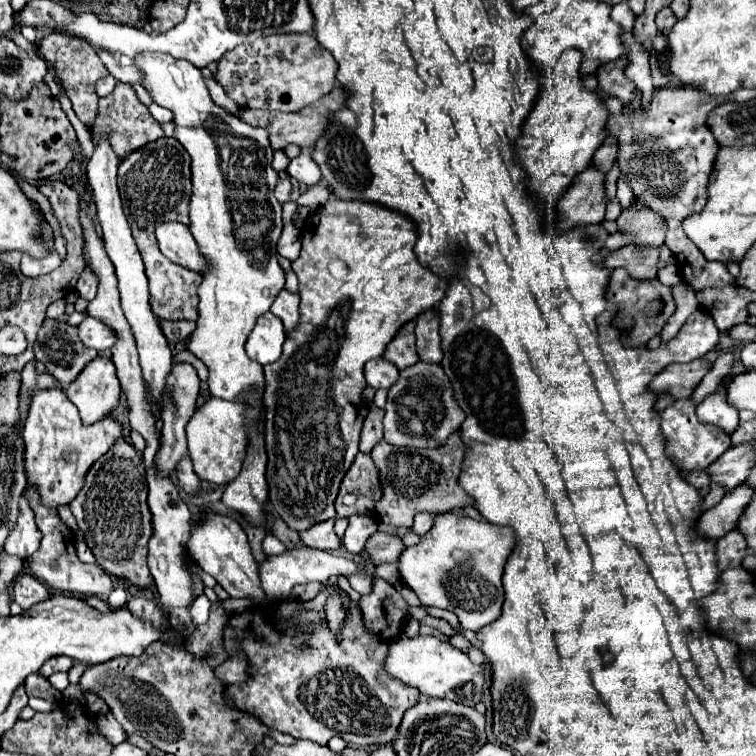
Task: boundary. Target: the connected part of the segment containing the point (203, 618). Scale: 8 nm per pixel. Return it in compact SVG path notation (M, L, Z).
M198 595L192 607L192 617L196 625L204 625L208 621L208 613L210 613L210 601L206 595Z

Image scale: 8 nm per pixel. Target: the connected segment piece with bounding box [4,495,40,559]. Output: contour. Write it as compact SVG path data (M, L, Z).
M22 495L20 497L20 515L4 543L4 549L6 549L6 553L26 559L38 549L38 545L40 545L40 531L36 531L34 511L32 511L28 499Z

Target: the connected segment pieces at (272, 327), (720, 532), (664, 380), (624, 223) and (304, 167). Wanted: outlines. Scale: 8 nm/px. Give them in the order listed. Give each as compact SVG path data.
M268 311L264 313L264 317L260 317L260 321L256 321L256 327L246 341L246 353L252 361L258 361L260 365L274 363L282 353L284 339L286 333L282 321Z
M744 483L726 493L716 507L708 509L708 517L698 519L698 533L708 539L718 540L728 531L736 529L736 523L744 509L748 507L752 495L754 489Z
M694 359L690 363L672 363L662 373L658 373L650 389L662 393L670 393L674 399L688 399L692 397L698 383L704 379L708 369L712 367L712 361L706 359Z
M638 199L622 211L618 217L620 233L628 233L636 237L636 243L644 243L648 247L660 247L666 235L666 221L660 213L644 207Z
M302 149L300 157L292 159L286 171L292 179L296 179L298 183L304 183L304 185L314 185L320 181L320 169L318 169L318 165L314 165L314 161L310 157L310 149Z

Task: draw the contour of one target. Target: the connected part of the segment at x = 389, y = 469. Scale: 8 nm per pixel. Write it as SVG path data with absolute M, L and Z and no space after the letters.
M452 433L452 437L448 437L446 443L434 449L394 447L382 439L378 441L378 445L374 445L370 455L380 473L382 483L382 499L374 507L382 523L394 527L412 527L412 519L416 513L426 511L438 515L472 505L472 497L466 497L466 493L458 485L460 461L464 457L458 433Z

